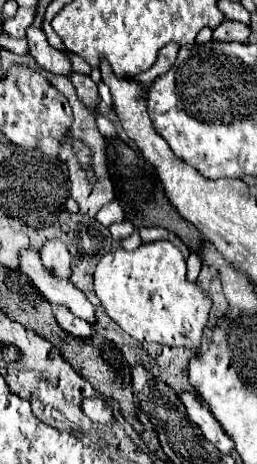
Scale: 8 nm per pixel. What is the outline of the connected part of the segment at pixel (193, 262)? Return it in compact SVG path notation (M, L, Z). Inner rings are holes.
M191 251L189 259L187 259L187 277L189 277L189 281L195 281L199 271L201 271L201 259L195 251Z

